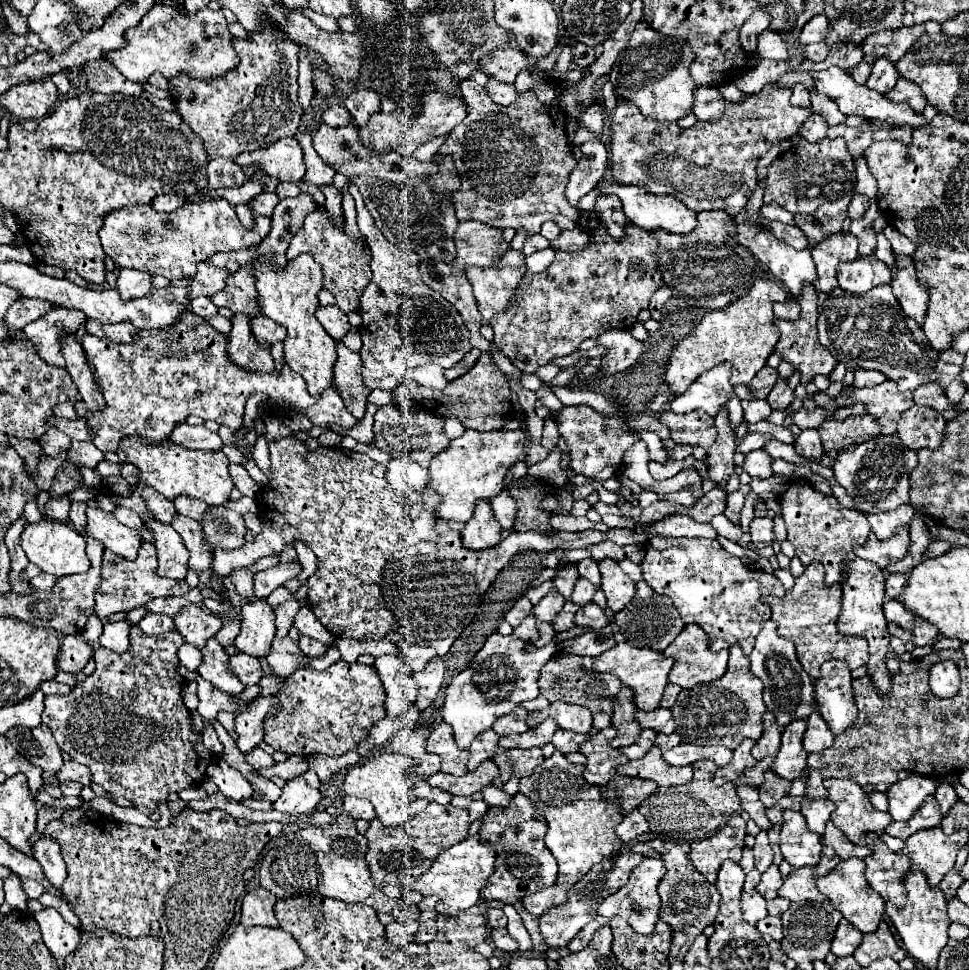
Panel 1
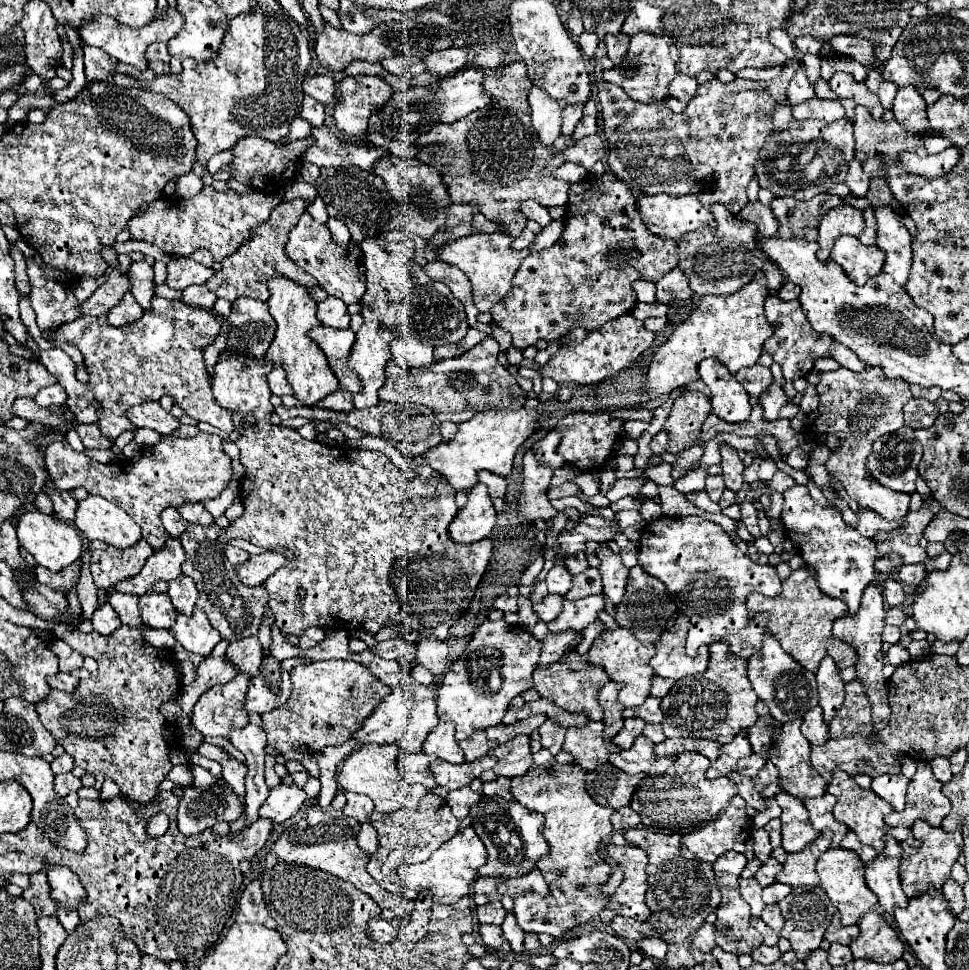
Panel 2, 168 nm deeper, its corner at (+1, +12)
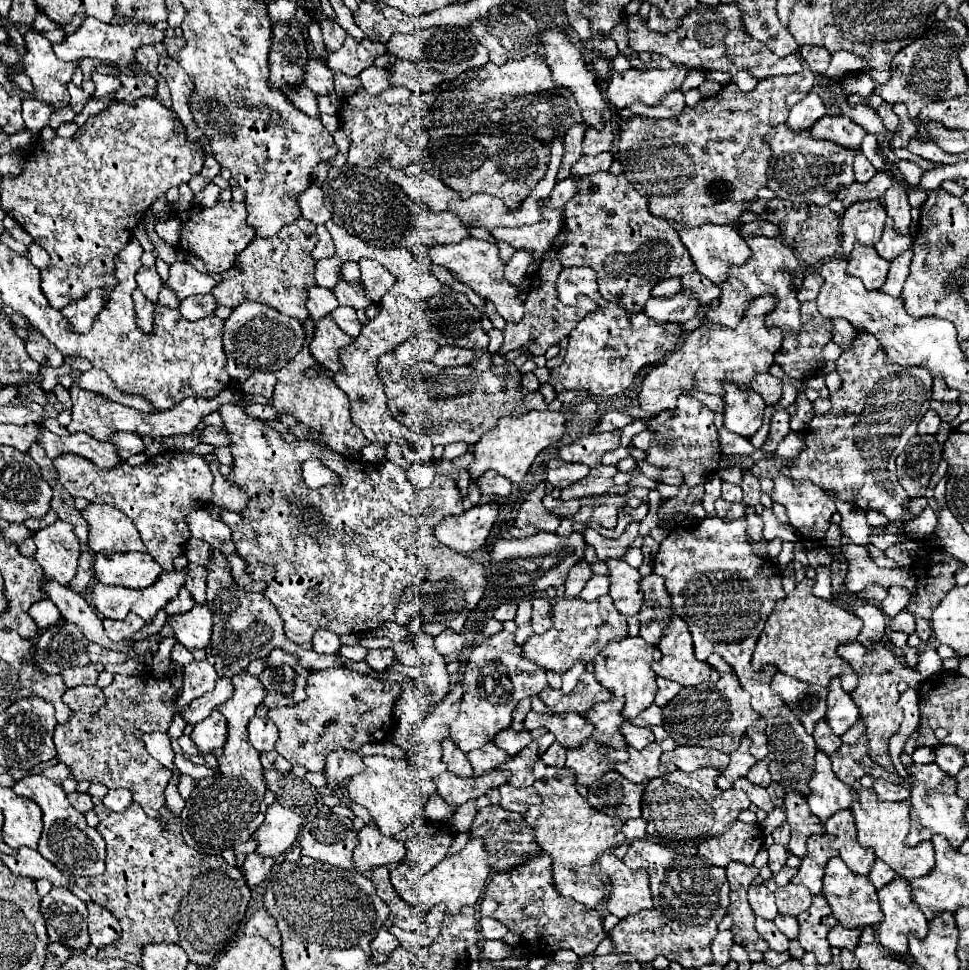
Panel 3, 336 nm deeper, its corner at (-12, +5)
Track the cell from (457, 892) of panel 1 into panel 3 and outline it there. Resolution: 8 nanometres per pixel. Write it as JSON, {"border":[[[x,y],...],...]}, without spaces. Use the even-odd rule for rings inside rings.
{"border":[[[474,837],[474,839],[468,841],[468,845],[460,853],[446,857],[432,871],[422,875],[416,881],[414,891],[416,891],[416,895],[420,899],[420,903],[426,903],[428,907],[432,907],[436,903],[444,903],[448,907],[448,913],[456,915],[456,913],[460,913],[460,909],[464,905],[478,903],[480,893],[486,887],[486,881],[488,881],[488,877],[492,873],[492,863],[494,861],[496,861],[496,857],[486,851],[482,839]]]}

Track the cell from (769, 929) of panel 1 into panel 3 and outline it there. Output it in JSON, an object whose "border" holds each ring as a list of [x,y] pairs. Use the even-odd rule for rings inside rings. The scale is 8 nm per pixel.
{"border":[[[778,915],[778,917],[774,919],[774,925],[776,925],[788,939],[796,939],[796,937],[798,937],[798,921],[796,921],[796,917]]]}

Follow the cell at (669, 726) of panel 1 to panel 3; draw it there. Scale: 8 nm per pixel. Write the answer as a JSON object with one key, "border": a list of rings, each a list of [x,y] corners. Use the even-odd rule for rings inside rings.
{"border":[[[652,703],[644,713],[640,713],[638,717],[632,719],[634,725],[642,725],[642,727],[654,727],[662,723],[662,707],[658,707],[656,703]]]}

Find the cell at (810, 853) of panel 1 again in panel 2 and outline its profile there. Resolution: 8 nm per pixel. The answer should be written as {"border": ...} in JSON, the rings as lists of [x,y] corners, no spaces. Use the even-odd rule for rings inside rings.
{"border":[[[781,792],[775,796],[781,812],[781,846],[785,852],[799,852],[813,840],[817,840],[819,832],[809,822],[809,812],[801,804],[801,800],[795,800],[791,794]]]}

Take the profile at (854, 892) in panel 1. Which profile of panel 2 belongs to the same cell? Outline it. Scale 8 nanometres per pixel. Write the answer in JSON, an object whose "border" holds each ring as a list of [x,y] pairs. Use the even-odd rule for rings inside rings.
{"border":[[[829,848],[817,860],[817,874],[821,880],[821,888],[825,890],[825,894],[833,902],[833,906],[839,910],[843,926],[857,924],[857,920],[877,904],[877,896],[873,896],[873,892],[869,892],[869,888],[865,884],[863,870],[865,868],[863,868],[863,862],[859,860],[859,856],[851,850],[843,850],[843,848],[837,848],[837,850]]]}

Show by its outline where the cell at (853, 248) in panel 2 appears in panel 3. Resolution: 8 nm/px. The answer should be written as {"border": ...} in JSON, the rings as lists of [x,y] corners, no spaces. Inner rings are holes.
{"border":[[[854,243],[854,249],[848,257],[848,275],[862,279],[868,291],[876,291],[884,285],[890,269],[890,261],[882,259],[874,247]]]}

